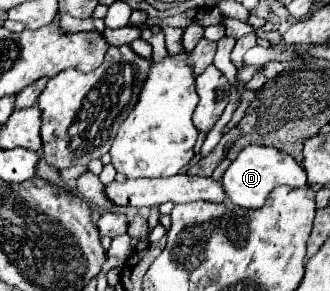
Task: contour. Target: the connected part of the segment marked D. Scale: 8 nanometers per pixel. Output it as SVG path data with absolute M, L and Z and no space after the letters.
M247 146L239 152L239 156L231 162L231 166L227 168L227 172L223 174L221 180L229 200L241 208L261 208L269 194L277 188L277 186L291 186L291 188L303 188L307 186L307 174L305 168L301 164L297 164L289 154L279 152L277 148L269 148L269 146Z

